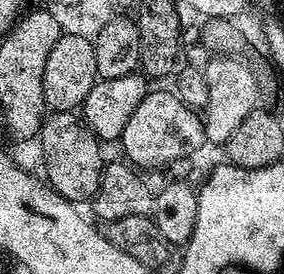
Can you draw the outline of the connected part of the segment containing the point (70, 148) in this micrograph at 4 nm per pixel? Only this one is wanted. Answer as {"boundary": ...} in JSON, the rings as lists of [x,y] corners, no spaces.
{"boundary":[[[49,112],[40,125],[38,142],[44,156],[44,173],[47,184],[66,200],[73,203],[91,202],[102,183],[106,156],[100,150],[102,141],[95,135],[88,137],[68,137],[69,114]]]}

